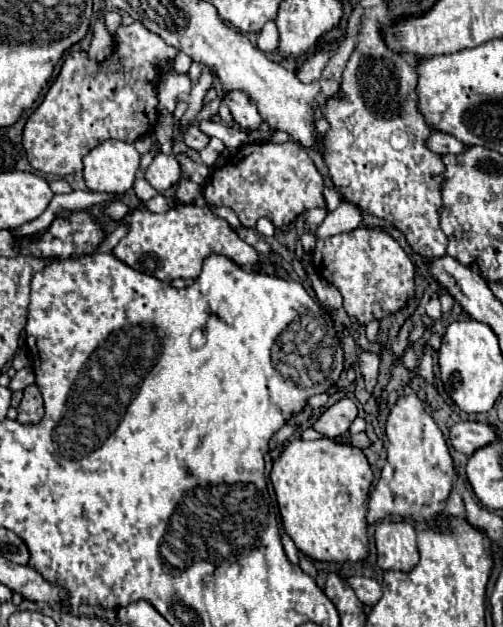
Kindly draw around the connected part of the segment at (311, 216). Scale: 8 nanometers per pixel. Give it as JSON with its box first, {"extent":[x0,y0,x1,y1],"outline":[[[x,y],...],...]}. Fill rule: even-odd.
{"extent":[302,208,327,234],"outline":[[[322,208],[308,210],[302,214],[308,233],[314,234],[316,228],[324,221],[327,211]]]}

